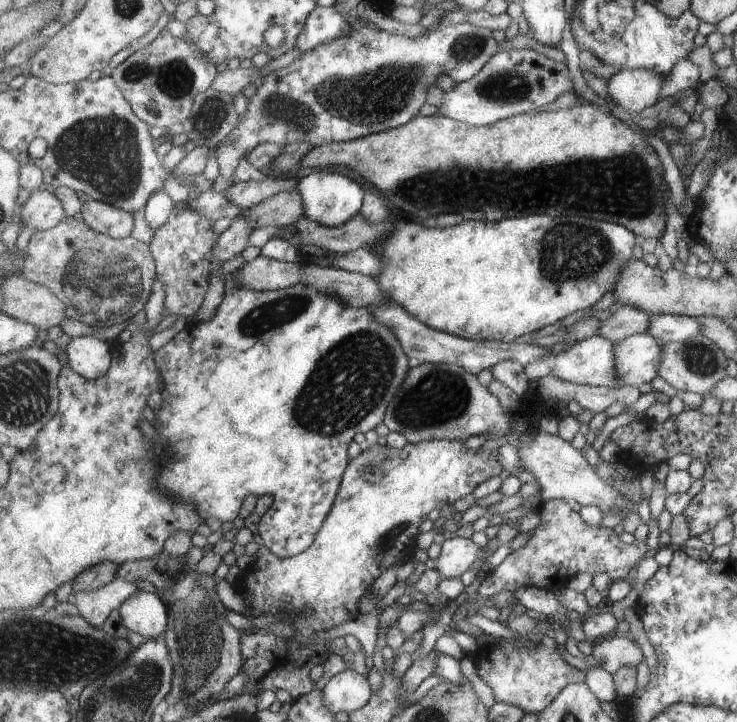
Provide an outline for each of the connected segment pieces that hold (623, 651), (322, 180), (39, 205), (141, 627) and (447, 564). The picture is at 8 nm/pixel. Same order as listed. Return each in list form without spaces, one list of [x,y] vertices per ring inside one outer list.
[[[614,633],[595,643],[592,656],[600,669],[615,675],[623,666],[645,667],[645,656],[628,634]]]
[[[313,169],[313,172],[300,180],[299,190],[304,199],[306,216],[326,226],[337,227],[346,224],[351,218],[361,213],[364,199],[368,194],[357,180],[328,172],[329,169]]]
[[[47,187],[31,193],[21,208],[21,226],[45,231],[58,226],[66,217],[65,206],[57,194]]]
[[[138,590],[119,609],[119,613],[128,631],[146,640],[160,638],[168,630],[170,611],[157,592]]]
[[[446,538],[442,544],[442,552],[435,561],[435,570],[440,580],[460,577],[467,572],[480,556],[481,546],[477,546],[468,538]]]

